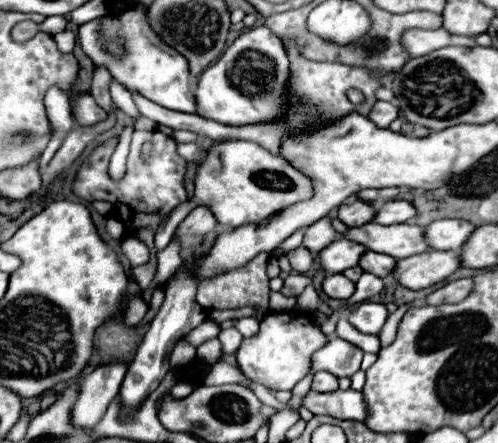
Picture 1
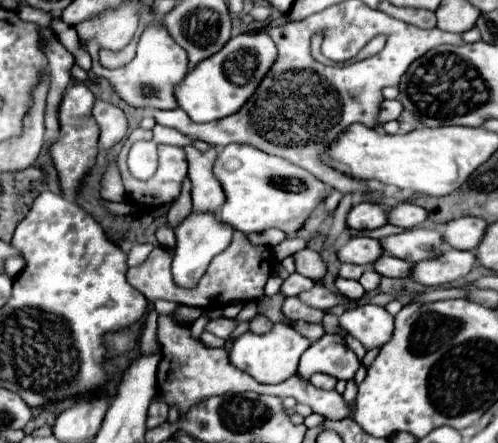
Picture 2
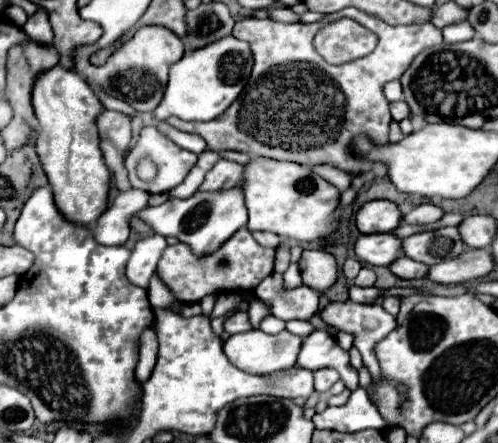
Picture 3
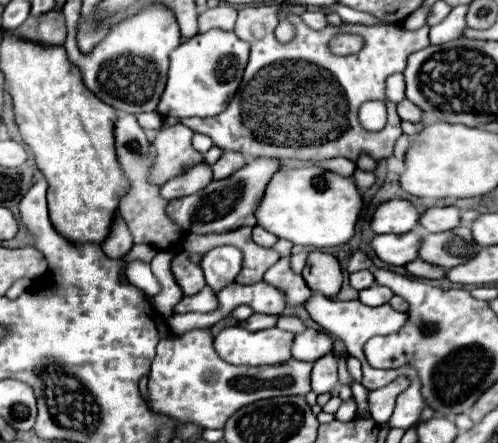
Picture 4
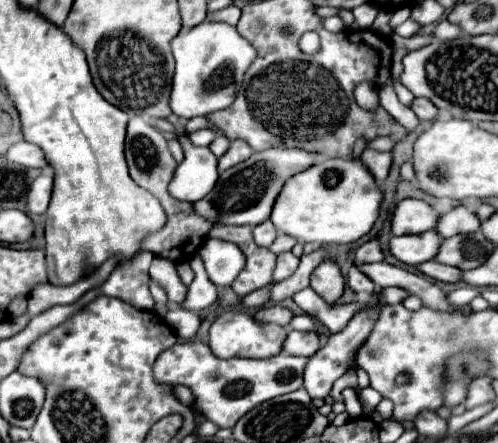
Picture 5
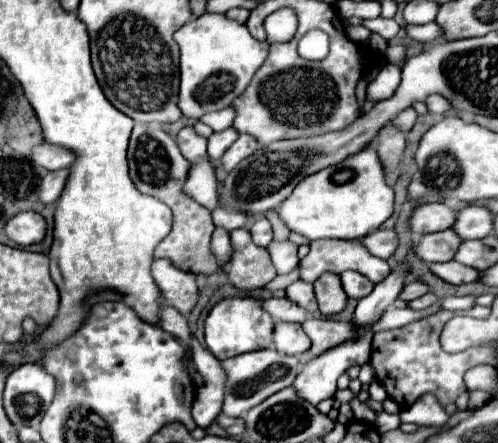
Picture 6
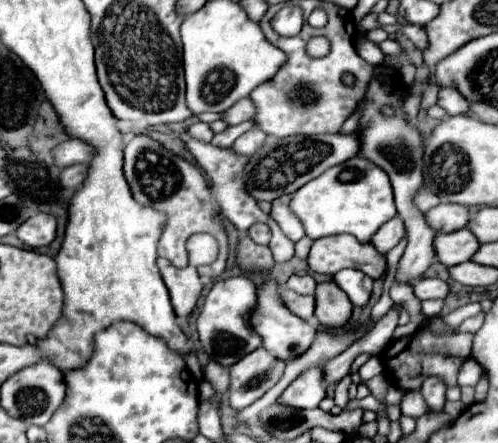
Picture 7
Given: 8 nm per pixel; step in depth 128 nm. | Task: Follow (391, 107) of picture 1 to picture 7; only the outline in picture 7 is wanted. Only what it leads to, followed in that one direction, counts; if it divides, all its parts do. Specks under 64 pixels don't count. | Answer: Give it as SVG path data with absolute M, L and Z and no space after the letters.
M446 86L440 90L438 106L442 106L448 114L466 114L470 110L470 102L454 86Z

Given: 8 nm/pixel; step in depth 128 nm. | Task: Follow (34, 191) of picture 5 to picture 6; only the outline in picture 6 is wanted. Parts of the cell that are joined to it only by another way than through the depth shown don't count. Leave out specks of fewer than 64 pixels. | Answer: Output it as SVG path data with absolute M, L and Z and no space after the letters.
M68 168L56 170L56 172L48 172L48 174L42 178L42 186L40 186L40 202L44 202L44 204L56 202L58 196L62 194L64 186L66 186L68 174L70 174Z

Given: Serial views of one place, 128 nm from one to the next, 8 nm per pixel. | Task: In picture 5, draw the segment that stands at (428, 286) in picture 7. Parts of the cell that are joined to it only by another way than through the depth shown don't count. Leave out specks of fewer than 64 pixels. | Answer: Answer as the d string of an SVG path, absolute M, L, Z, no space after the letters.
M384 288L384 290L380 290L380 298L386 304L400 304L406 296L408 296L408 292L404 288Z

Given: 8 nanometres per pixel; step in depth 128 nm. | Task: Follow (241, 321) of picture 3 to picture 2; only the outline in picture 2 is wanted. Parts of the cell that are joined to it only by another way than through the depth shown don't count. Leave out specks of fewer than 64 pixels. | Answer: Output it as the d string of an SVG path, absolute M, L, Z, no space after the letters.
M216 318L216 320L212 320L210 324L208 324L208 332L212 332L212 334L216 334L216 336L220 336L220 338L224 338L224 340L228 340L230 338L230 334L234 332L234 328L236 328L236 320L230 320L230 318Z

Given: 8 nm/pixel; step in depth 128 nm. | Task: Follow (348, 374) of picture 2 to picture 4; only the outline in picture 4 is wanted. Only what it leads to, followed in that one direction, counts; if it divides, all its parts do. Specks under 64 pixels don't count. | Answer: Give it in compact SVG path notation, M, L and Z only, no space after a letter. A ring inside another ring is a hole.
M306 328L302 334L296 334L292 344L292 356L304 362L316 362L320 356L332 352L332 340L320 330ZM354 382L352 384L352 392L354 392L354 400L358 404L358 412L356 414L360 414L360 416L368 414L368 388L364 388L362 384Z

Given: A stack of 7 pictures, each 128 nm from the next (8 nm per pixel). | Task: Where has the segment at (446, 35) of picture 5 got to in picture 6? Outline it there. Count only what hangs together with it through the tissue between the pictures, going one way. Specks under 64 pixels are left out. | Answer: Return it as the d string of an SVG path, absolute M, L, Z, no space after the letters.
M436 22L426 24L426 26L410 26L410 24L406 24L404 32L410 38L418 40L418 42L440 42L440 36L442 36L442 30L438 28Z

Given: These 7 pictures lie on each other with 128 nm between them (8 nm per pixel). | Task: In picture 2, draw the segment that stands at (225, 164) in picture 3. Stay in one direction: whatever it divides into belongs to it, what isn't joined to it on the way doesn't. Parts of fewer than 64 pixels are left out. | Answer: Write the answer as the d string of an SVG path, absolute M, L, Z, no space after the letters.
M186 146L184 152L188 156L188 176L192 182L192 206L194 206L194 210L216 212L224 204L226 196L224 196L224 190L222 190L218 178L212 172L214 162L216 162L214 148L210 148L208 152L202 154L194 146Z

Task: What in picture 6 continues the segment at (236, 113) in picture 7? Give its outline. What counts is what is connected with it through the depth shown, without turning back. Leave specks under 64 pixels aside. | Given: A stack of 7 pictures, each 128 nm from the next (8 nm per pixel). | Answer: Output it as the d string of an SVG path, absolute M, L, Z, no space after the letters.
M228 106L228 108L220 110L220 112L208 112L208 116L202 116L202 122L206 122L208 126L212 126L212 130L220 132L220 130L226 130L226 128L232 126L234 116L236 116L234 108Z

